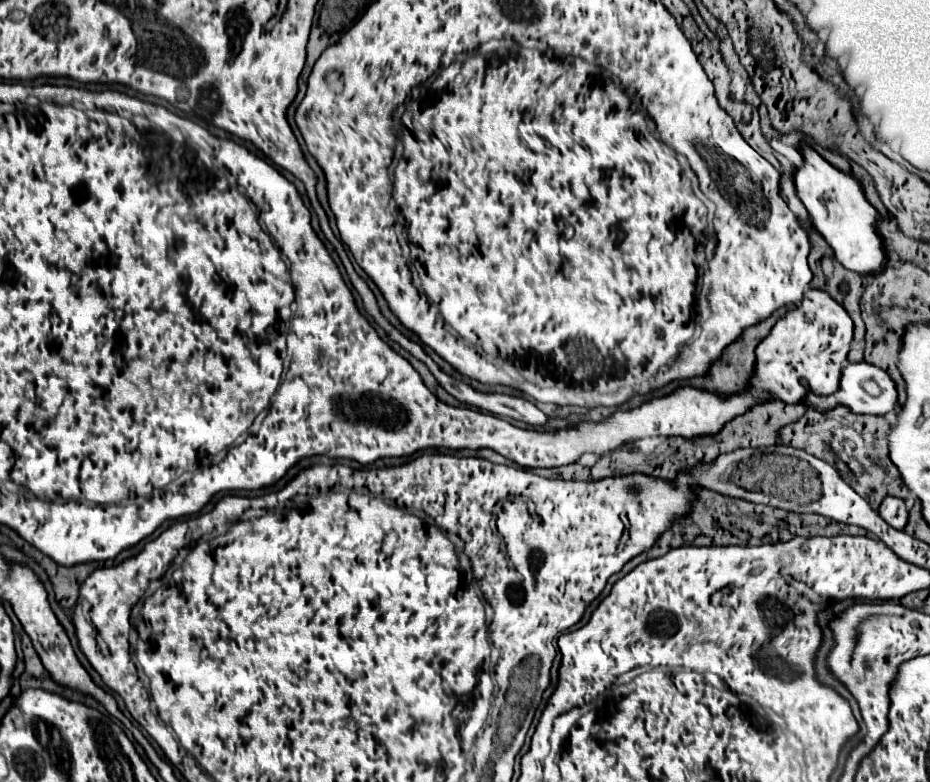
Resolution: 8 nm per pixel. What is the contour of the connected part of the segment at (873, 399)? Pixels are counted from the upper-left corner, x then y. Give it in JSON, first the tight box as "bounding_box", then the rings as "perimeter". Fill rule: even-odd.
{"bounding_box":[800,362,898,416],"perimeter":[[[856,362],[856,364],[846,364],[842,368],[842,376],[840,376],[840,388],[838,392],[834,392],[832,396],[816,396],[816,394],[806,394],[806,398],[800,400],[802,406],[810,408],[810,410],[816,410],[820,414],[826,414],[830,410],[834,410],[836,406],[846,406],[852,414],[878,414],[878,416],[884,416],[888,412],[892,412],[896,408],[896,400],[898,400],[898,394],[896,394],[896,386],[894,386],[894,380],[880,368],[876,366],[870,366],[866,362]],[[864,380],[874,380],[880,388],[880,394],[878,396],[872,396],[868,394],[864,388],[862,388],[862,382]]]}

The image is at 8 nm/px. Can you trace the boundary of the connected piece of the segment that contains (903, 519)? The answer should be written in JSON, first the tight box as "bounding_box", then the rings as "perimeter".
{"bounding_box":[878,496,908,530],"perimeter":[[[888,496],[888,498],[880,504],[878,512],[880,512],[880,516],[882,516],[892,528],[904,530],[906,522],[908,522],[908,508],[906,508],[904,500]]]}

